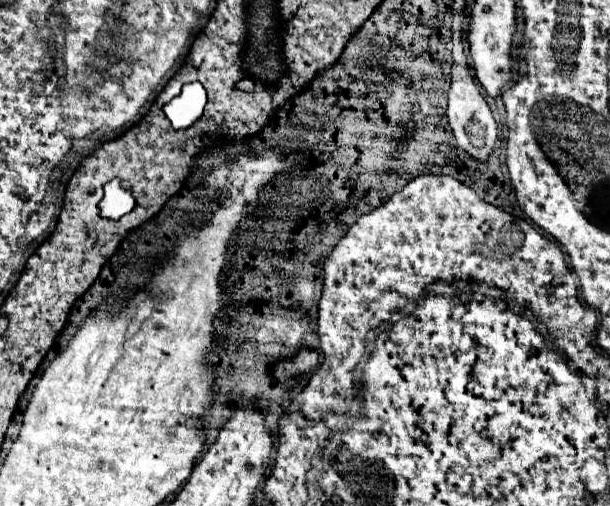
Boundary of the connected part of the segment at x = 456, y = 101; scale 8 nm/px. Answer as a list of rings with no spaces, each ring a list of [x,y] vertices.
[[[453,63],[453,71],[451,71],[453,83],[449,89],[449,107],[447,107],[447,119],[451,125],[451,131],[455,135],[457,147],[463,149],[465,153],[469,153],[475,161],[485,163],[489,159],[489,155],[493,153],[495,141],[497,141],[497,125],[493,119],[493,113],[481,93],[481,87],[475,83],[471,71],[467,71],[465,65]]]

